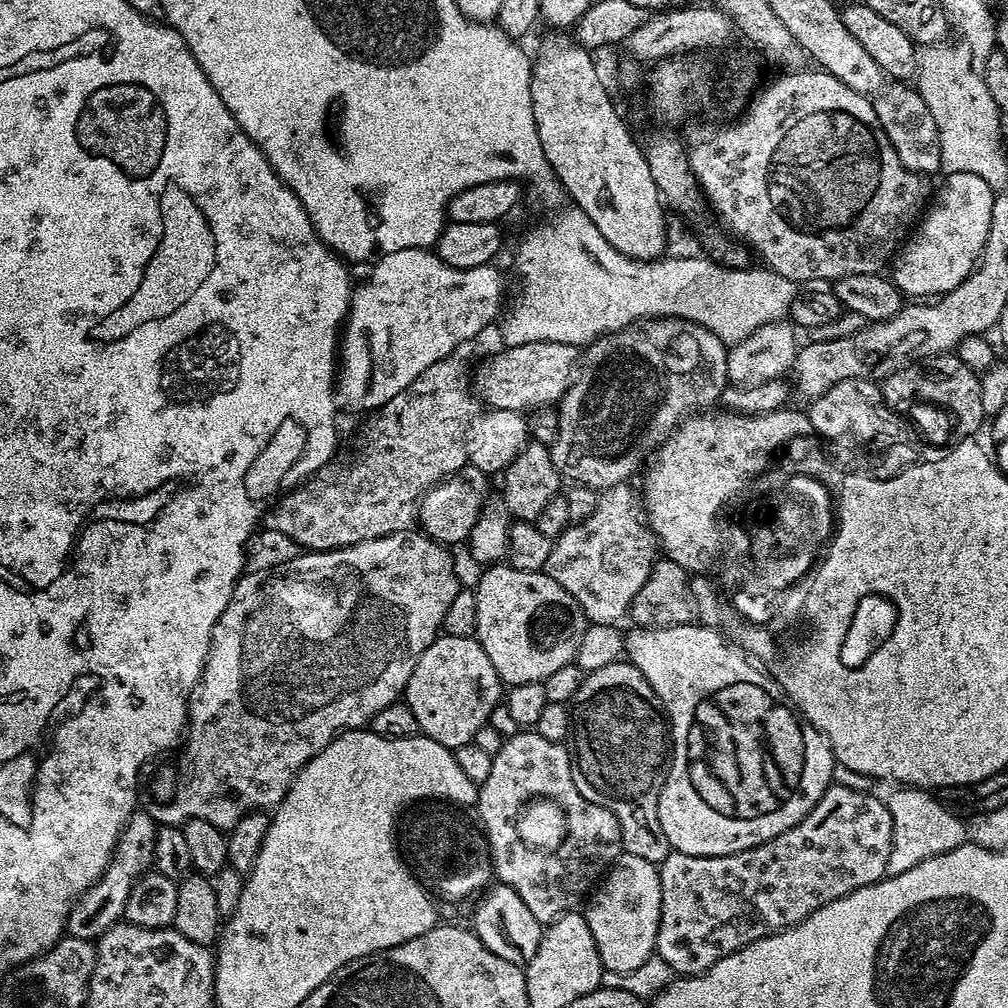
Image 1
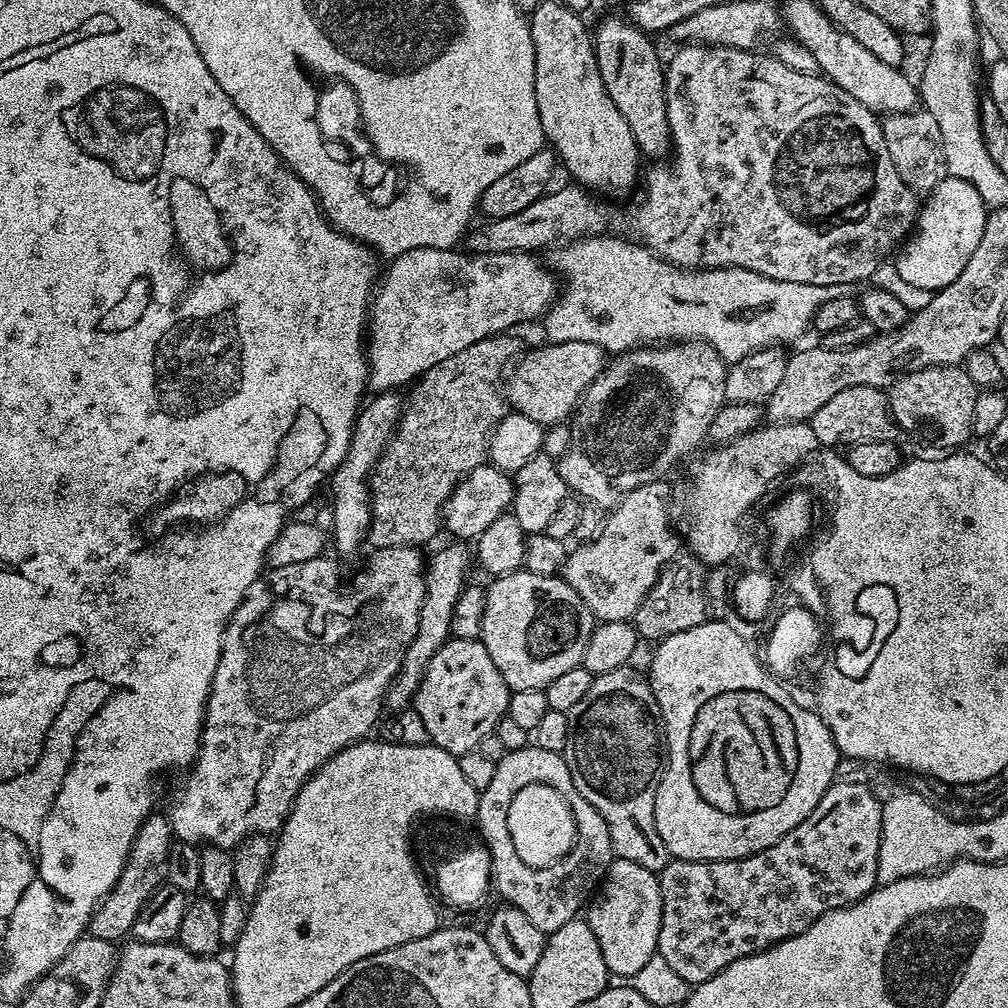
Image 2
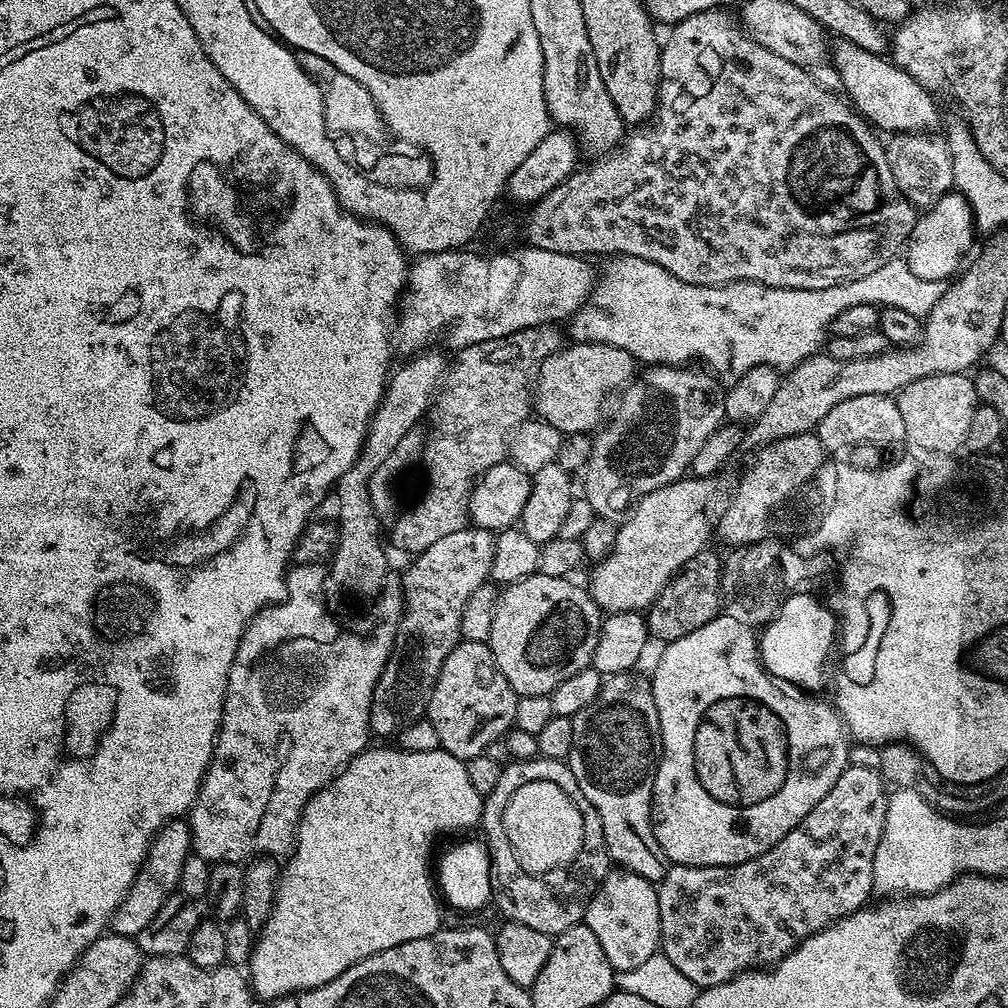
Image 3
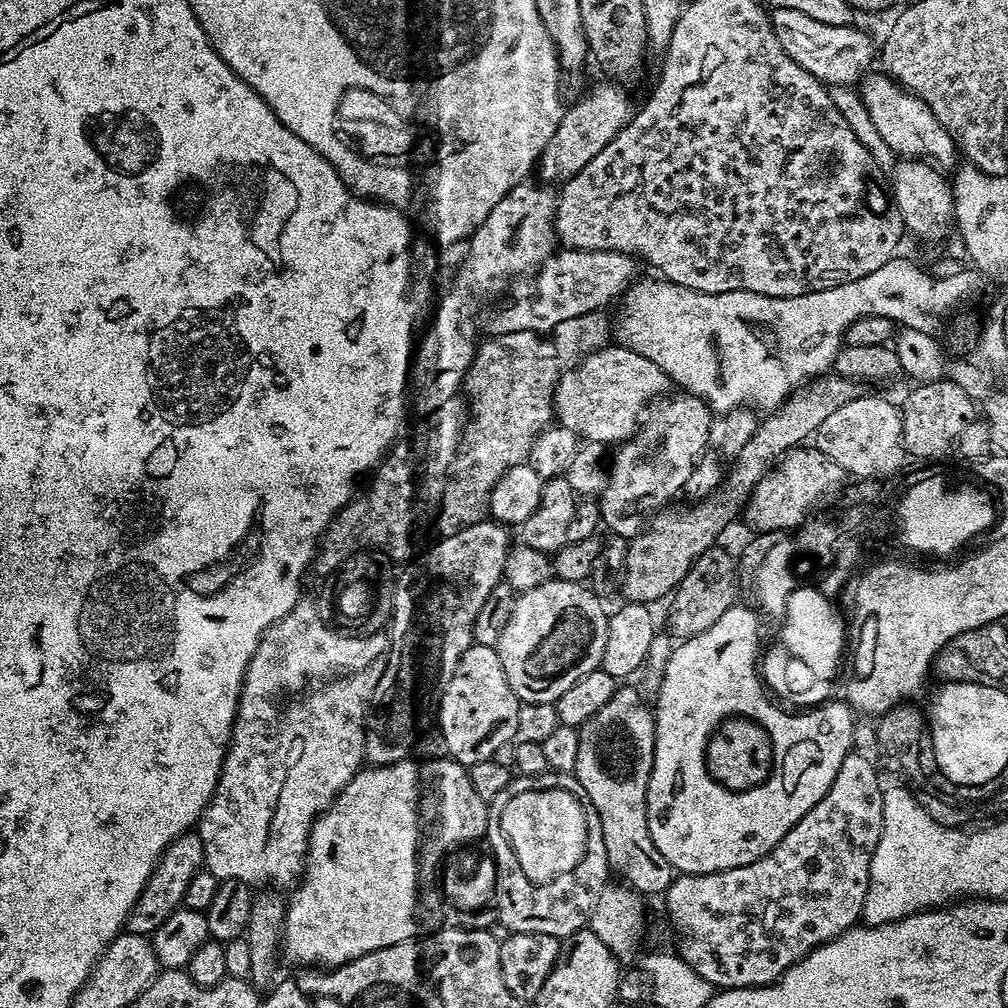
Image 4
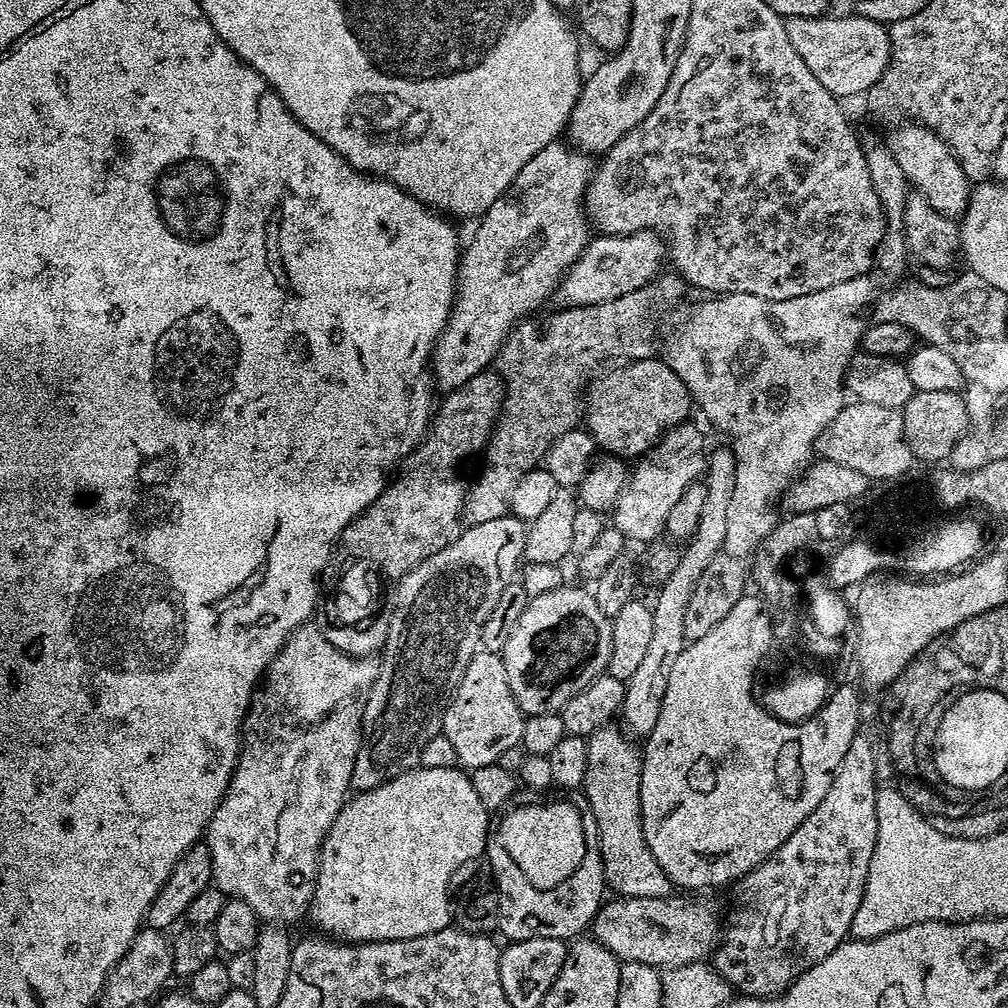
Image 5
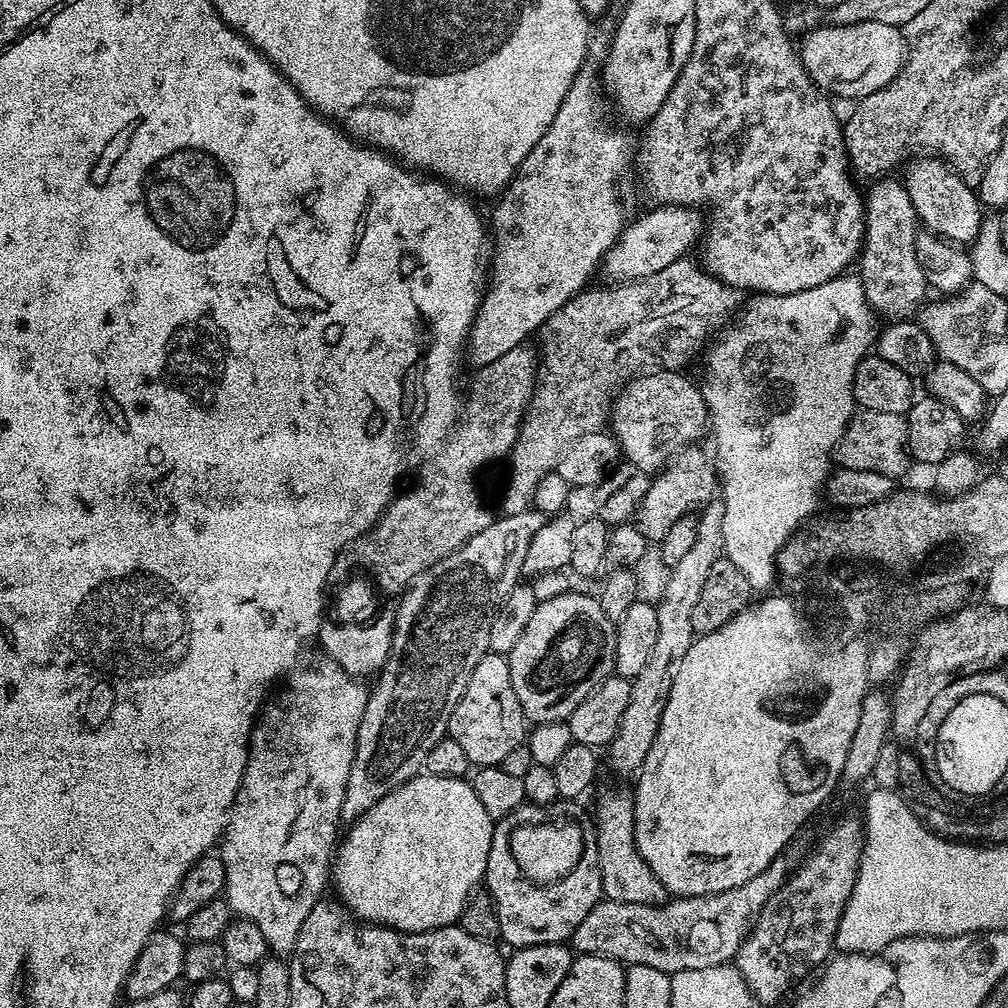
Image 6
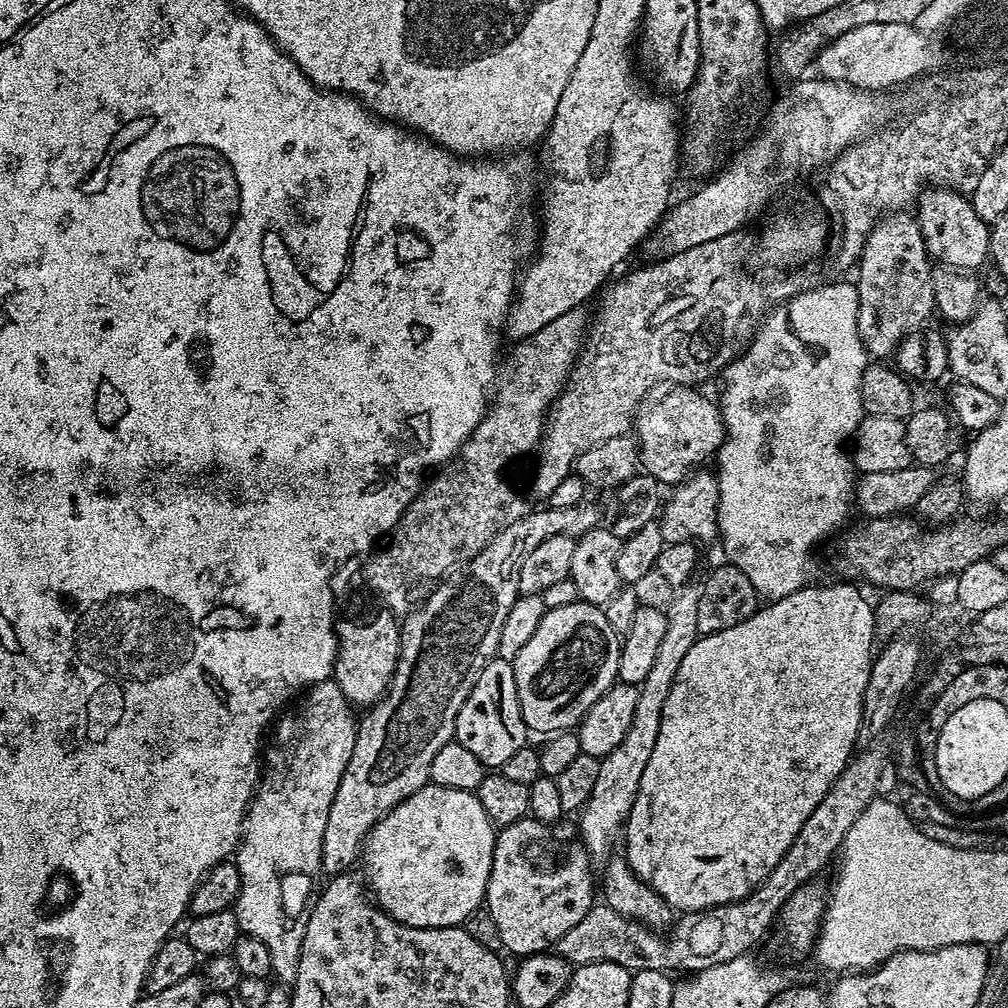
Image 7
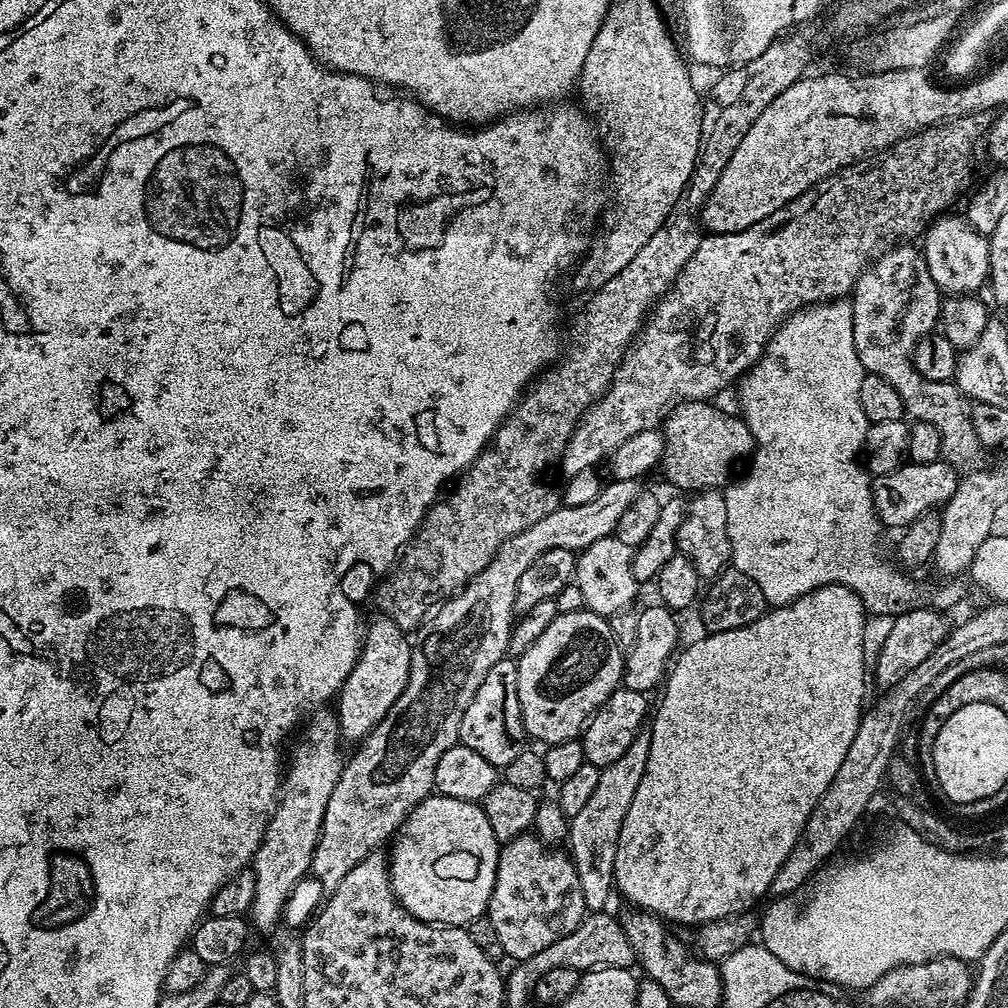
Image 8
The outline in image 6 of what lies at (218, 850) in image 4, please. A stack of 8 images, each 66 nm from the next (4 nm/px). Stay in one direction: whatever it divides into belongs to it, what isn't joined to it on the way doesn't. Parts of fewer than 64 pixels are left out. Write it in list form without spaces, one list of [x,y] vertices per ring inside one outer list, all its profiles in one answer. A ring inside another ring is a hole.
[[[327,662],[321,668],[312,668],[309,672],[300,672],[296,670],[287,677],[284,689],[273,695],[271,699],[263,705],[262,711],[252,726],[252,737],[248,740],[248,761],[246,762],[246,770],[244,777],[240,783],[240,789],[236,795],[236,800],[232,804],[232,809],[228,812],[228,827],[225,828],[222,839],[218,844],[218,855],[220,860],[226,866],[226,882],[222,893],[223,899],[227,900],[229,906],[232,907],[233,913],[239,919],[254,922],[254,926],[258,926],[258,930],[262,930],[262,938],[266,938],[269,949],[276,954],[291,953],[296,947],[296,939],[298,938],[298,930],[302,930],[302,922],[306,922],[306,914],[310,914],[314,910],[316,903],[325,895],[324,887],[330,884],[330,865],[334,860],[334,849],[338,844],[338,832],[336,836],[336,824],[341,823],[340,811],[342,810],[342,802],[346,794],[346,782],[350,782],[350,766],[354,762],[354,754],[356,753],[356,739],[358,738],[358,726],[362,722],[362,714],[366,710],[366,702],[368,701],[369,689],[363,688],[359,684],[355,675],[343,672],[336,663]],[[280,868],[293,868],[298,875],[301,876],[300,889],[293,896],[287,896],[284,888],[280,885]]]

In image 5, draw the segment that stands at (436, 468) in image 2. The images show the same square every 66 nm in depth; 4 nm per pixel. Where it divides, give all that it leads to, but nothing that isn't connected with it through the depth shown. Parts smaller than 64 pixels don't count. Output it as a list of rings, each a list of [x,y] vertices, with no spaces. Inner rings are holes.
[[[653,282],[634,290],[630,294],[622,294],[622,298],[614,298],[610,302],[602,302],[594,306],[578,306],[556,310],[556,313],[541,328],[535,328],[532,322],[519,325],[500,347],[498,372],[506,381],[506,395],[502,407],[502,415],[497,419],[496,426],[489,436],[483,449],[484,469],[480,477],[467,489],[464,498],[463,519],[468,524],[490,522],[493,518],[509,515],[510,501],[514,486],[522,482],[527,472],[531,472],[543,461],[548,447],[562,434],[573,431],[582,420],[582,393],[586,385],[593,379],[599,364],[607,360],[612,362],[631,362],[646,360],[653,355],[652,336],[648,331],[652,328],[652,311],[656,303],[665,296],[672,300],[676,296],[676,288],[668,284],[663,288],[660,282]]]

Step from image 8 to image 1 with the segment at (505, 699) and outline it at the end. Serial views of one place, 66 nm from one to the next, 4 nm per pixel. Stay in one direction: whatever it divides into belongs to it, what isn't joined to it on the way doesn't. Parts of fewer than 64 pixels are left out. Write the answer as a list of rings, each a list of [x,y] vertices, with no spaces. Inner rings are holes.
[[[441,634],[421,656],[417,656],[414,670],[404,687],[402,700],[410,706],[410,710],[414,710],[414,718],[418,718],[418,726],[423,735],[455,750],[458,746],[473,743],[478,730],[487,725],[494,706],[502,702],[502,681],[494,670],[490,658],[486,658],[486,650],[482,650],[482,646],[475,638],[470,636],[454,638]]]

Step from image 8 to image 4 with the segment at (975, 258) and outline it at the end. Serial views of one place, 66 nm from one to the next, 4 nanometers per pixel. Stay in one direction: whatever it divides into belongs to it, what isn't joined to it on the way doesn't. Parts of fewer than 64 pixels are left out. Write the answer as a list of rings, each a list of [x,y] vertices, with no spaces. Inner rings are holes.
[[[872,70],[859,81],[858,91],[864,99],[866,110],[870,110],[870,118],[878,134],[886,141],[886,146],[900,158],[919,158],[931,162],[937,169],[955,169],[958,164],[958,149],[952,135],[934,118],[930,106],[922,102],[919,96],[903,88],[883,71]]]

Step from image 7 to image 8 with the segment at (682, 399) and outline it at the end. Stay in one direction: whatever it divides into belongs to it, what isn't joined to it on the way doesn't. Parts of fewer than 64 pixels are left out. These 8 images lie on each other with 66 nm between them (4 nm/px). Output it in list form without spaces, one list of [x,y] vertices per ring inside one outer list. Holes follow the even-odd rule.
[[[685,400],[667,413],[662,424],[664,476],[674,487],[685,488],[688,494],[705,488],[723,489],[733,479],[736,463],[747,461],[756,447],[746,422],[714,405],[707,400]]]

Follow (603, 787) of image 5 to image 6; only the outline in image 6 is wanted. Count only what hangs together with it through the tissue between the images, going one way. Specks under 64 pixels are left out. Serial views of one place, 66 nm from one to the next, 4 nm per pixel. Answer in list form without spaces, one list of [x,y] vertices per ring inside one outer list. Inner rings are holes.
[[[608,792],[596,808],[596,845],[600,867],[600,890],[607,899],[631,904],[662,904],[669,899],[666,886],[650,870],[646,858],[638,854],[634,838],[634,796],[628,792]]]

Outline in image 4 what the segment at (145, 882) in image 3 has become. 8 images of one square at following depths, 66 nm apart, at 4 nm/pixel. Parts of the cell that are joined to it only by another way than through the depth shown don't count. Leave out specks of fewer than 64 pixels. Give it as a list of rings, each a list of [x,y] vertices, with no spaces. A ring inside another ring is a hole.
[[[199,831],[184,832],[161,854],[159,862],[154,866],[138,902],[130,910],[127,931],[151,937],[158,930],[158,926],[162,926],[162,922],[166,922],[166,918],[170,918],[170,914],[174,914],[183,905],[186,886],[190,886],[190,878],[194,878],[194,874],[201,871],[203,863],[204,847]]]

